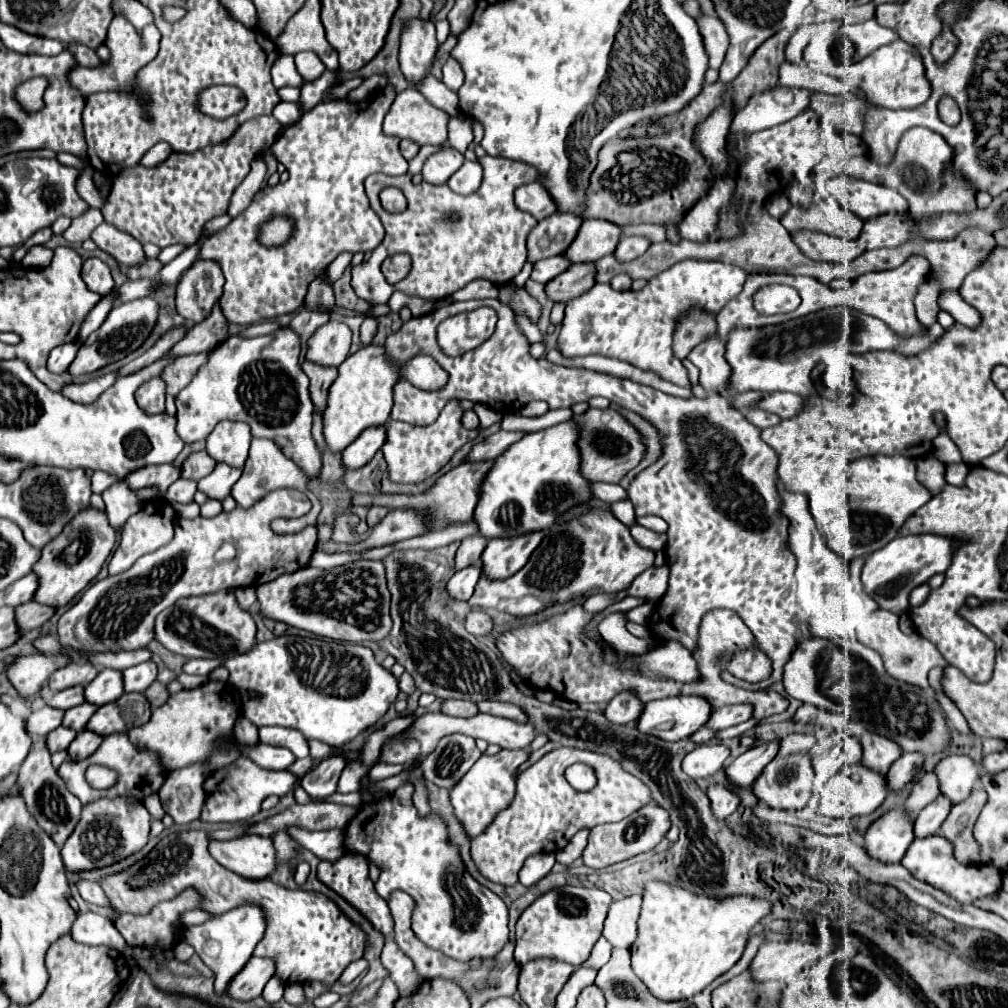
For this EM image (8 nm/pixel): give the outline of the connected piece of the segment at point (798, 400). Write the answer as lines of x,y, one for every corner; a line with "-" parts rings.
768,393
760,403
762,409
776,413
780,419
792,419
796,413
800,413
806,405
806,399
796,395
796,393

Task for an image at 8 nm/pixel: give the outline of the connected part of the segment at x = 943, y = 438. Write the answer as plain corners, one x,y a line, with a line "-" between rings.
944,428
941,433
932,441
932,453
942,461
942,463
962,463
962,455
958,447
950,441

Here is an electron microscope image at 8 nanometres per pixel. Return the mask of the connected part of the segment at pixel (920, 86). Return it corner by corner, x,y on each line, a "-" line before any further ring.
904,41
884,45
862,61
844,65
838,79
844,81
850,89
862,91
870,103
884,109
912,109
916,105
922,105
930,97
930,83
925,77
922,59
916,50

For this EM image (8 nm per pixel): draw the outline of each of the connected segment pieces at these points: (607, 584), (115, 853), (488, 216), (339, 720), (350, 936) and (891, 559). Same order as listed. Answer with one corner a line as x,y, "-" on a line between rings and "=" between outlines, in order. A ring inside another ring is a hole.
588,509
580,521
564,525
552,525
546,531
544,541
532,553
528,563
512,577
504,581
492,581
482,577
468,599
470,607
492,607
510,615
532,615
552,603
564,603
568,599
580,599
588,591
604,589
616,593
626,587
648,567
654,565
654,553
642,549
630,535
630,529
622,525
614,515
598,509
=
132,797
98,799
86,805
82,809
82,819
78,821
74,833
62,847
62,859
66,869
72,873
102,869
134,855
148,843
150,823
152,823
152,817
146,811
144,803
=
486,155
478,161
484,167
484,181
472,195
458,195
448,185
428,185
424,181
414,185
410,175
370,175
366,179
370,205
380,217
386,235
364,263
352,267
352,287
360,299
370,305
380,305
394,291
424,299
444,299
474,279
482,277
492,283
510,283
520,273
526,263
526,237
538,221
514,205
514,191
524,183
538,181
540,173
528,163
504,157
-
384,187
398,187
406,195
406,211
388,213
382,209
378,193
-
454,215
458,221
450,221
-
394,253
408,253
412,257
412,271
400,283
390,285
380,265
=
284,635
274,637
270,641
254,645
248,653
236,655
224,663
230,671
228,683
236,689
254,689
258,699
250,699
248,705
242,705
244,717
248,717
254,725
280,725
300,731
306,739
318,739
332,747
352,741
364,729
374,725
384,717
388,707
396,701
398,679
386,671
380,663
376,663
374,653
356,643
342,641
326,641
322,637
300,637
300,635
=
204,831
166,835
144,861
102,881
102,889
112,907
134,915
146,915
160,901
170,901
188,887
200,893
200,909
212,917
236,909
242,903
260,905
266,915
266,931
252,956
272,957
276,961
276,975
284,981
322,981
332,985
340,979
344,969
364,953
362,929
348,921
328,897
302,889
290,891
270,879
250,881
230,873
208,853
208,837
=
922,533
922,535
906,535
896,537
884,549
870,553
864,561
864,589
866,593
882,607
896,615
904,613
908,605
908,597
912,589
918,585
928,583
930,577
938,573
946,573
948,563
952,563
952,553
956,551
958,541
936,535
936,533

